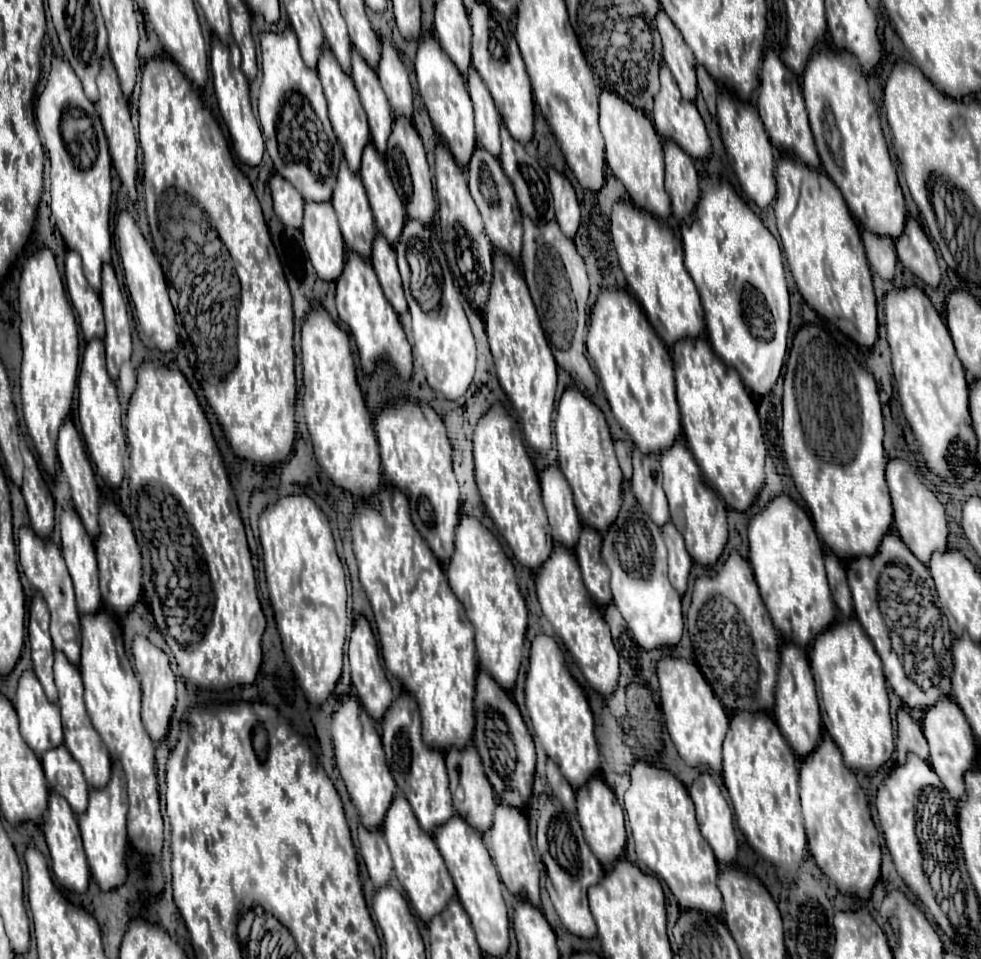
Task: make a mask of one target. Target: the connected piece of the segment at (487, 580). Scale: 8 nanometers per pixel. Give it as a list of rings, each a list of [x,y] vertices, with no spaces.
[[[462,517],[456,529],[456,549],[446,571],[450,589],[464,605],[464,611],[474,625],[474,641],[478,663],[504,689],[510,691],[516,683],[524,633],[526,605],[518,591],[514,567],[500,549],[496,537],[472,517]]]

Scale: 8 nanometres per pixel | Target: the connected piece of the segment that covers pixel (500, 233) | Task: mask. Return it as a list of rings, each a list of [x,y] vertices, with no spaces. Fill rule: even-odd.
[[[478,147],[472,153],[470,165],[468,165],[468,187],[482,215],[484,229],[486,229],[490,243],[494,245],[494,249],[508,255],[520,267],[522,265],[522,257],[520,257],[522,253],[522,213],[518,207],[514,189],[510,187],[510,179],[506,179],[498,159],[494,159],[494,155],[490,155],[488,151],[482,151],[482,147]]]

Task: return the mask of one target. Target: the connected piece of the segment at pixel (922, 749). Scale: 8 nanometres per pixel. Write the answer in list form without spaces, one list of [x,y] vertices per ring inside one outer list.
[[[898,711],[896,721],[898,721],[898,739],[896,739],[898,765],[906,761],[908,753],[918,755],[920,759],[928,759],[928,743],[922,733],[922,727],[914,723],[906,711]]]

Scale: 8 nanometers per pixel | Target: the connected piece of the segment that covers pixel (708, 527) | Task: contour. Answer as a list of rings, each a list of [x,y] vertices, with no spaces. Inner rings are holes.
[[[678,439],[670,449],[666,449],[660,457],[664,491],[670,505],[670,519],[678,527],[684,537],[686,551],[702,567],[710,567],[722,555],[728,541],[728,525],[726,525],[726,505],[710,487],[706,487],[698,475],[698,467],[694,467],[694,459],[690,459],[690,449],[684,439]]]

